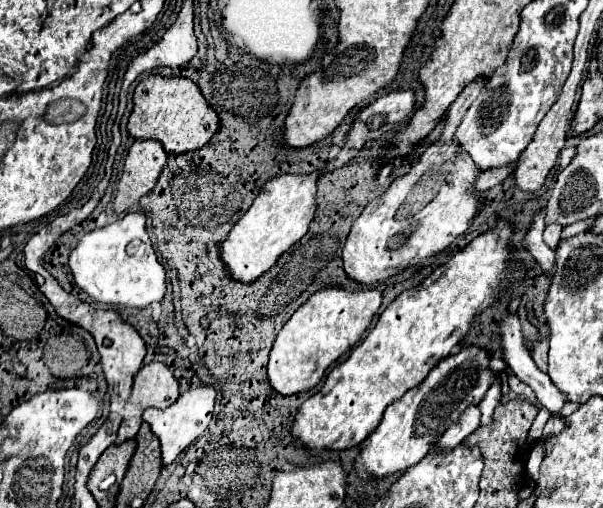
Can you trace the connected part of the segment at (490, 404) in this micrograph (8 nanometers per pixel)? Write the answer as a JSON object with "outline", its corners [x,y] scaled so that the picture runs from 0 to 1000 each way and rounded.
{"outline":[[[821,734],[821,746],[814,754],[814,762],[808,766],[804,781],[794,793],[798,805],[798,833],[794,837],[811,837],[818,829],[818,809],[831,789],[831,734]]]}

